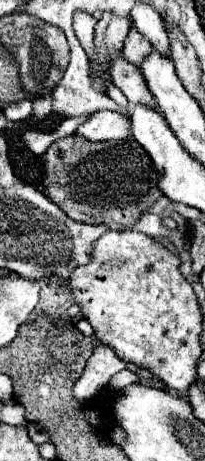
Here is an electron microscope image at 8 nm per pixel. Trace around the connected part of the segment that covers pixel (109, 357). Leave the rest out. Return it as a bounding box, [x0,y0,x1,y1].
[74,344,126,400]

